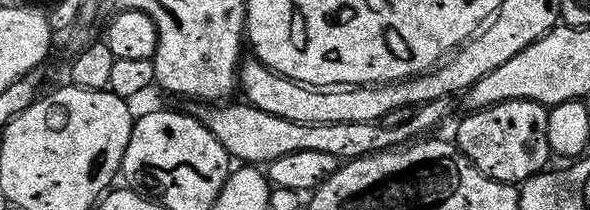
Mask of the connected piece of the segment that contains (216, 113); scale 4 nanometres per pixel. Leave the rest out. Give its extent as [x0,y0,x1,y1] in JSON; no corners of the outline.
[200,97,452,165]

